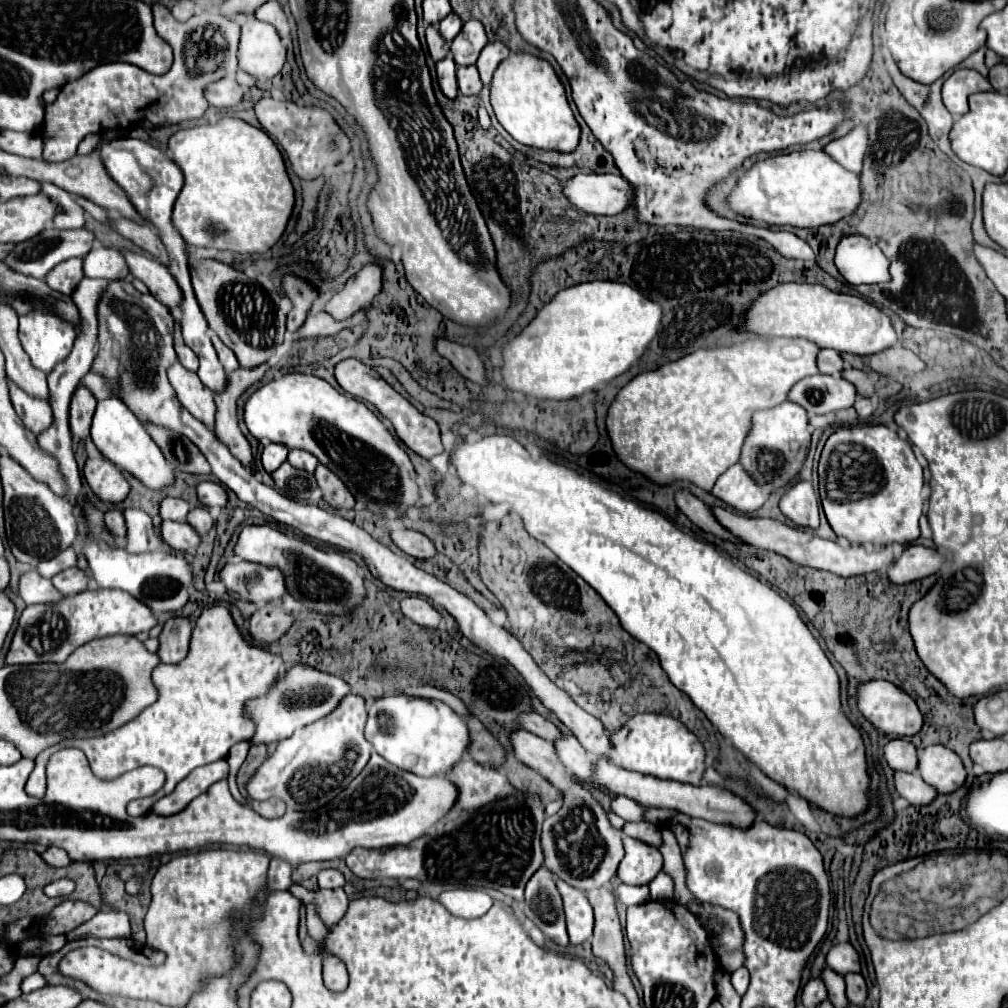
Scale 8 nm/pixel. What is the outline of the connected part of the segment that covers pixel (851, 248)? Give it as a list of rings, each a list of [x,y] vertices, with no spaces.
[[[845,235],[835,249],[835,267],[851,285],[885,283],[889,281],[889,261],[875,245],[863,235]]]

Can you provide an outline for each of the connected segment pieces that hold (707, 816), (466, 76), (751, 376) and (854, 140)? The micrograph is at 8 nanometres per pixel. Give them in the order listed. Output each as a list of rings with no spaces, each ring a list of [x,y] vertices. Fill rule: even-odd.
[[[601,759],[597,761],[597,771],[595,771],[595,783],[607,787],[615,795],[627,795],[641,803],[643,807],[657,807],[657,809],[677,809],[689,817],[699,817],[705,821],[719,821],[721,825],[739,825],[739,829],[747,829],[755,823],[755,809],[745,803],[739,795],[715,787],[715,785],[683,785],[677,781],[661,781],[651,775],[641,775],[641,773],[631,773],[615,765],[611,759]]]
[[[475,65],[457,67],[457,83],[459,83],[459,91],[463,95],[479,95],[479,91],[483,89],[483,83],[479,79]]]
[[[751,337],[731,347],[699,349],[655,371],[639,373],[617,393],[607,411],[605,423],[615,455],[623,465],[635,473],[641,473],[655,485],[663,487],[671,485],[673,481],[689,481],[703,491],[711,491],[713,497],[725,501],[729,507],[741,513],[757,511],[767,501],[769,493],[757,487],[755,481],[747,477],[745,469],[737,463],[743,439],[749,431],[751,415],[757,409],[769,409],[787,401],[787,393],[797,381],[807,375],[817,375],[817,351],[819,347],[807,339]]]
[[[859,125],[853,127],[845,137],[831,141],[825,151],[843,167],[847,167],[849,171],[861,171],[863,167],[863,157],[867,151],[867,141],[869,141],[869,133],[867,127]]]

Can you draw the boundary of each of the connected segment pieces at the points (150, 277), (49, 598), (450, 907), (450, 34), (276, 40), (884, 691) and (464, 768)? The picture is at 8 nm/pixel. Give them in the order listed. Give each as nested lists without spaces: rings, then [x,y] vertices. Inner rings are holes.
[[[129,251],[123,253],[131,273],[149,287],[151,295],[155,295],[169,309],[179,307],[179,301],[183,301],[183,293],[179,293],[177,281],[175,277],[171,277],[167,267],[163,267],[159,261],[145,255],[129,253]]]
[[[27,571],[19,577],[19,595],[27,605],[55,603],[61,599],[59,591],[51,585],[51,581],[41,577],[37,571]]]
[[[453,889],[453,891],[443,891],[437,897],[445,909],[463,919],[475,919],[481,917],[489,911],[489,895],[477,889]]]
[[[449,13],[449,15],[439,23],[439,33],[443,35],[443,39],[445,39],[447,43],[451,43],[451,41],[457,37],[457,33],[461,31],[461,27],[463,27],[463,21],[459,19],[459,15]]]
[[[247,19],[243,23],[243,31],[241,31],[241,43],[239,43],[239,67],[243,71],[247,71],[249,75],[257,77],[257,79],[271,79],[275,77],[287,59],[287,47],[281,43],[281,37],[277,33],[277,29],[265,21],[259,19]]]
[[[869,681],[861,685],[859,709],[887,735],[915,735],[923,727],[923,715],[915,699],[889,681]]]
[[[463,759],[455,765],[449,779],[459,789],[455,809],[477,809],[513,791],[513,785],[503,771]]]

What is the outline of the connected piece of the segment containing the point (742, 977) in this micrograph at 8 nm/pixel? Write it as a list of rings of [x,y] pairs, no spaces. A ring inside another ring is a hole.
[[[745,966],[731,973],[731,983],[739,995],[745,995],[745,991],[749,987],[749,973],[747,973]]]

